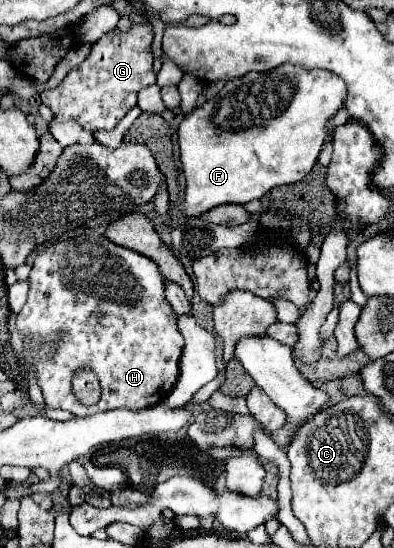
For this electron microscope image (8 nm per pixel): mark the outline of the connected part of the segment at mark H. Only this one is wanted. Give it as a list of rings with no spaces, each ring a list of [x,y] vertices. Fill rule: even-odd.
[[[90,234],[90,236],[78,236],[78,238],[68,238],[68,240],[60,240],[56,244],[52,244],[50,248],[46,248],[44,252],[40,252],[34,260],[34,266],[30,270],[30,290],[28,290],[28,300],[24,304],[24,308],[20,310],[20,314],[16,316],[16,328],[24,340],[24,352],[26,356],[32,358],[32,366],[34,366],[34,374],[36,374],[36,382],[44,394],[44,400],[48,404],[48,408],[60,408],[60,410],[68,410],[74,416],[92,416],[96,412],[108,412],[108,410],[142,410],[146,406],[156,406],[158,402],[162,402],[172,386],[178,380],[178,360],[184,348],[184,336],[178,330],[178,314],[172,310],[172,306],[168,304],[166,296],[164,296],[164,278],[158,270],[158,266],[148,260],[146,256],[122,248],[118,244],[112,244],[110,240],[106,240],[100,234]],[[88,368],[92,370],[102,386],[102,398],[94,404],[94,406],[84,406],[78,402],[78,398],[72,392],[72,376],[82,370]]]

